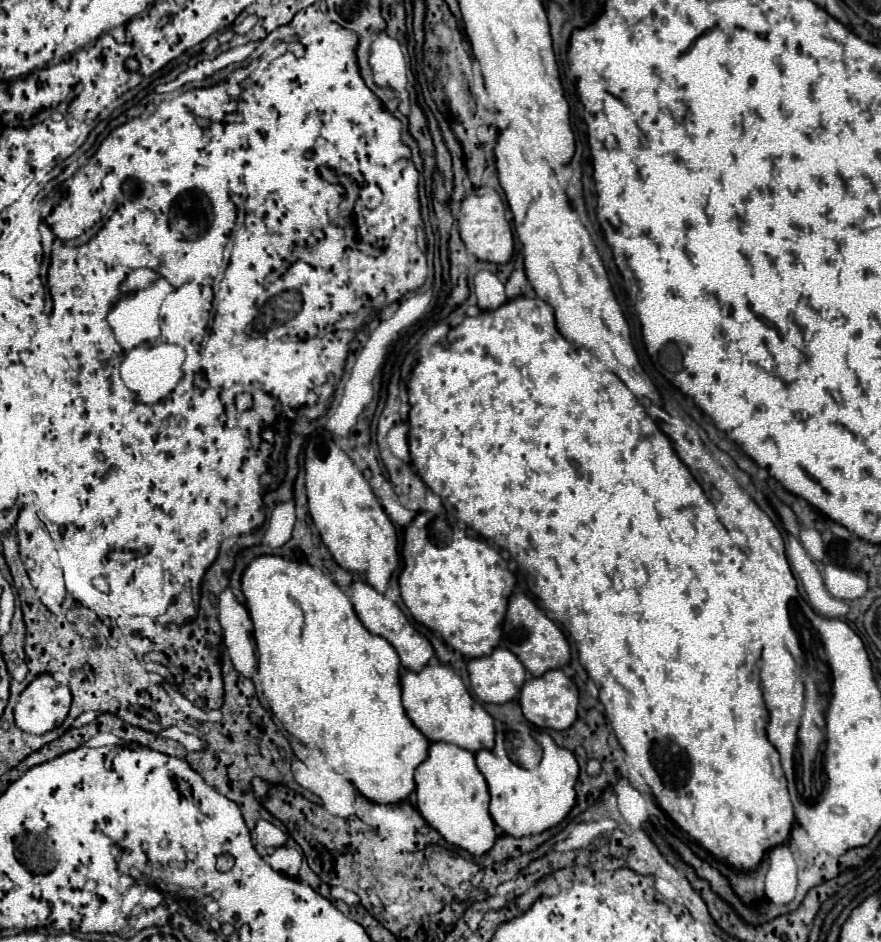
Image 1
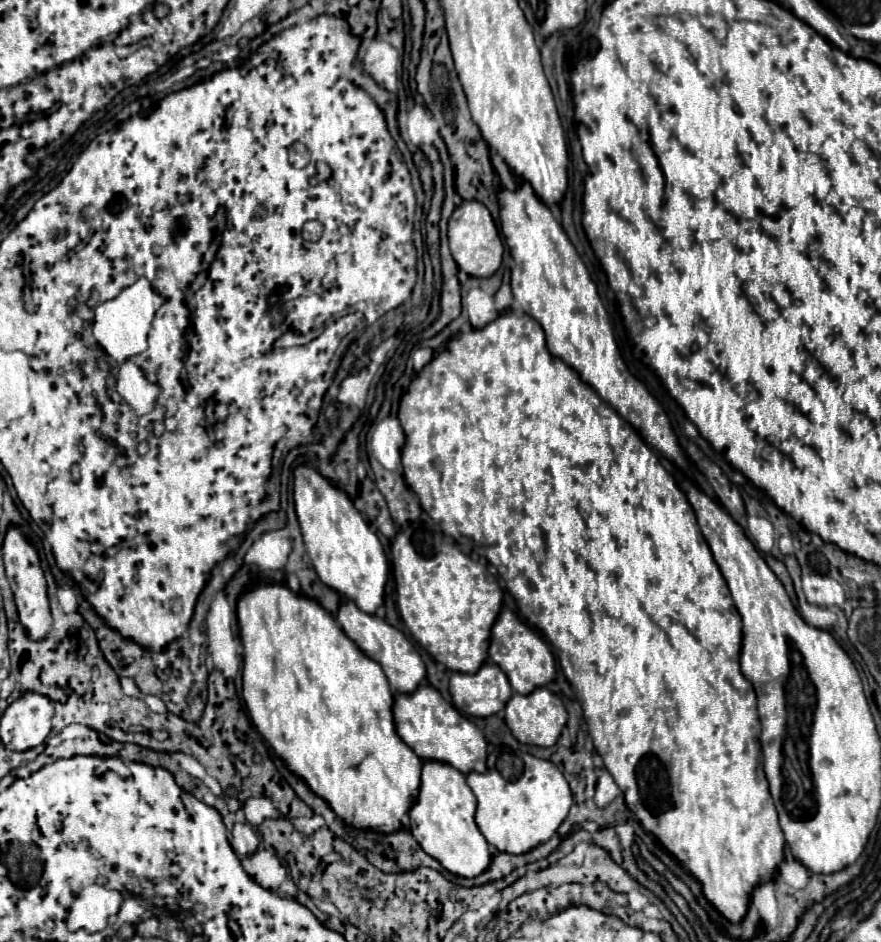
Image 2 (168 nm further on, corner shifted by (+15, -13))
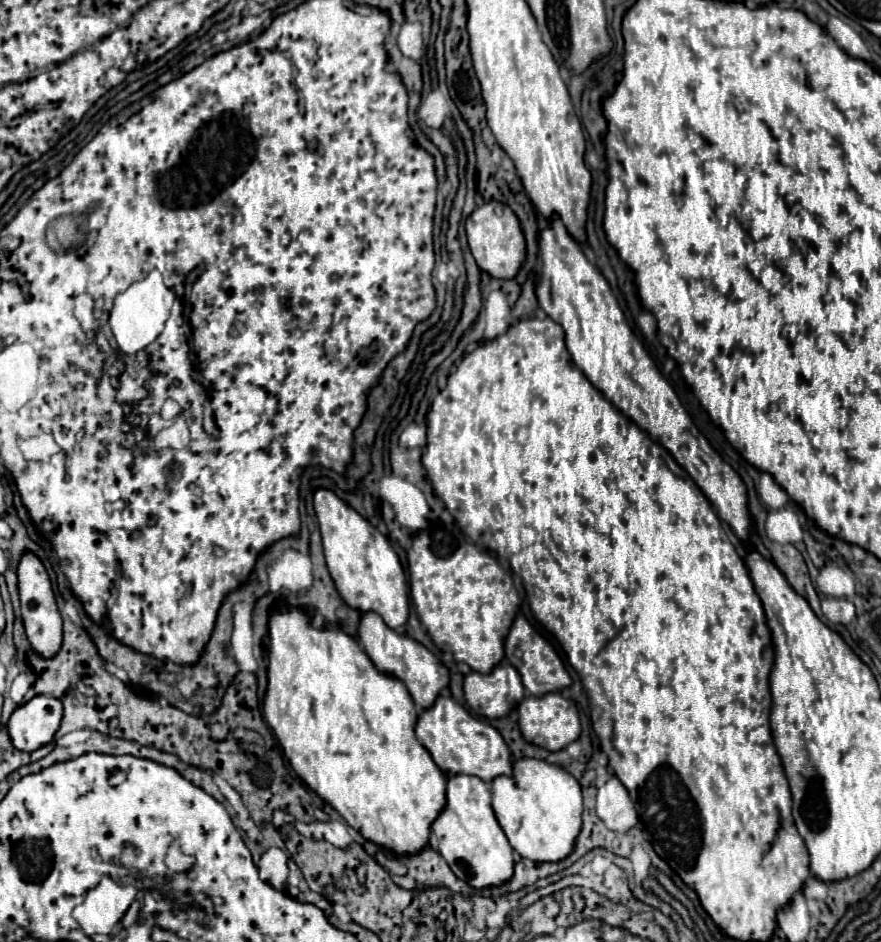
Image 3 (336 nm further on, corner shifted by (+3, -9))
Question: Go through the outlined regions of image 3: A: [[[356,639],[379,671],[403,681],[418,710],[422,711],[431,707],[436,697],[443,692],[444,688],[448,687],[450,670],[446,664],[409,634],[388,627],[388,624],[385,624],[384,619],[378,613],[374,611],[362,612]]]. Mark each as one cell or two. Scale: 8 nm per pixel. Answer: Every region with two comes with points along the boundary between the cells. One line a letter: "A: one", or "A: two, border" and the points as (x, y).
A: one

